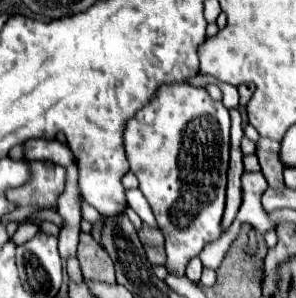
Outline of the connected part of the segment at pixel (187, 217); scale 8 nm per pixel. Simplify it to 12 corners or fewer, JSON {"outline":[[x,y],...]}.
{"outline":[[160,85],[124,125],[166,269],[222,235],[230,115]]}

